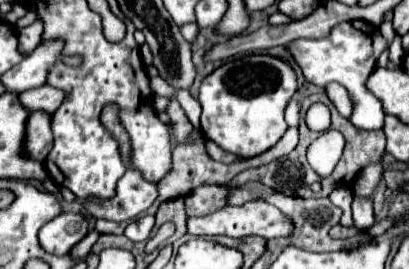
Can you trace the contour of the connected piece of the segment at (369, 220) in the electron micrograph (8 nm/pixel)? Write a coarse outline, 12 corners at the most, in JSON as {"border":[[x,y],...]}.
{"border":[[354,199],[352,217],[358,231],[368,231],[376,221],[372,199]]}

